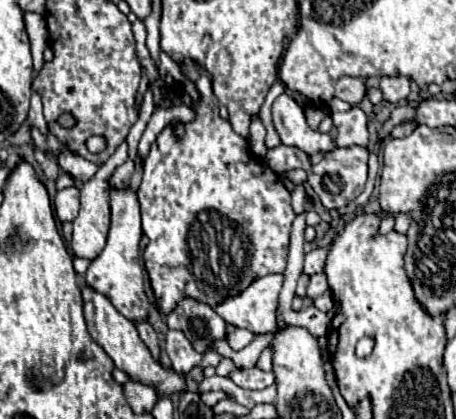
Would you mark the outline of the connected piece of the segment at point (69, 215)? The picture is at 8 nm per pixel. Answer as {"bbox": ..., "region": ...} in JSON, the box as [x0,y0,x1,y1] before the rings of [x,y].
{"bbox":[54,186,80,222],"region":[[[78,186],[58,190],[58,194],[54,198],[54,208],[56,208],[56,214],[58,214],[60,222],[72,222],[78,216],[78,208],[80,208]]]}

